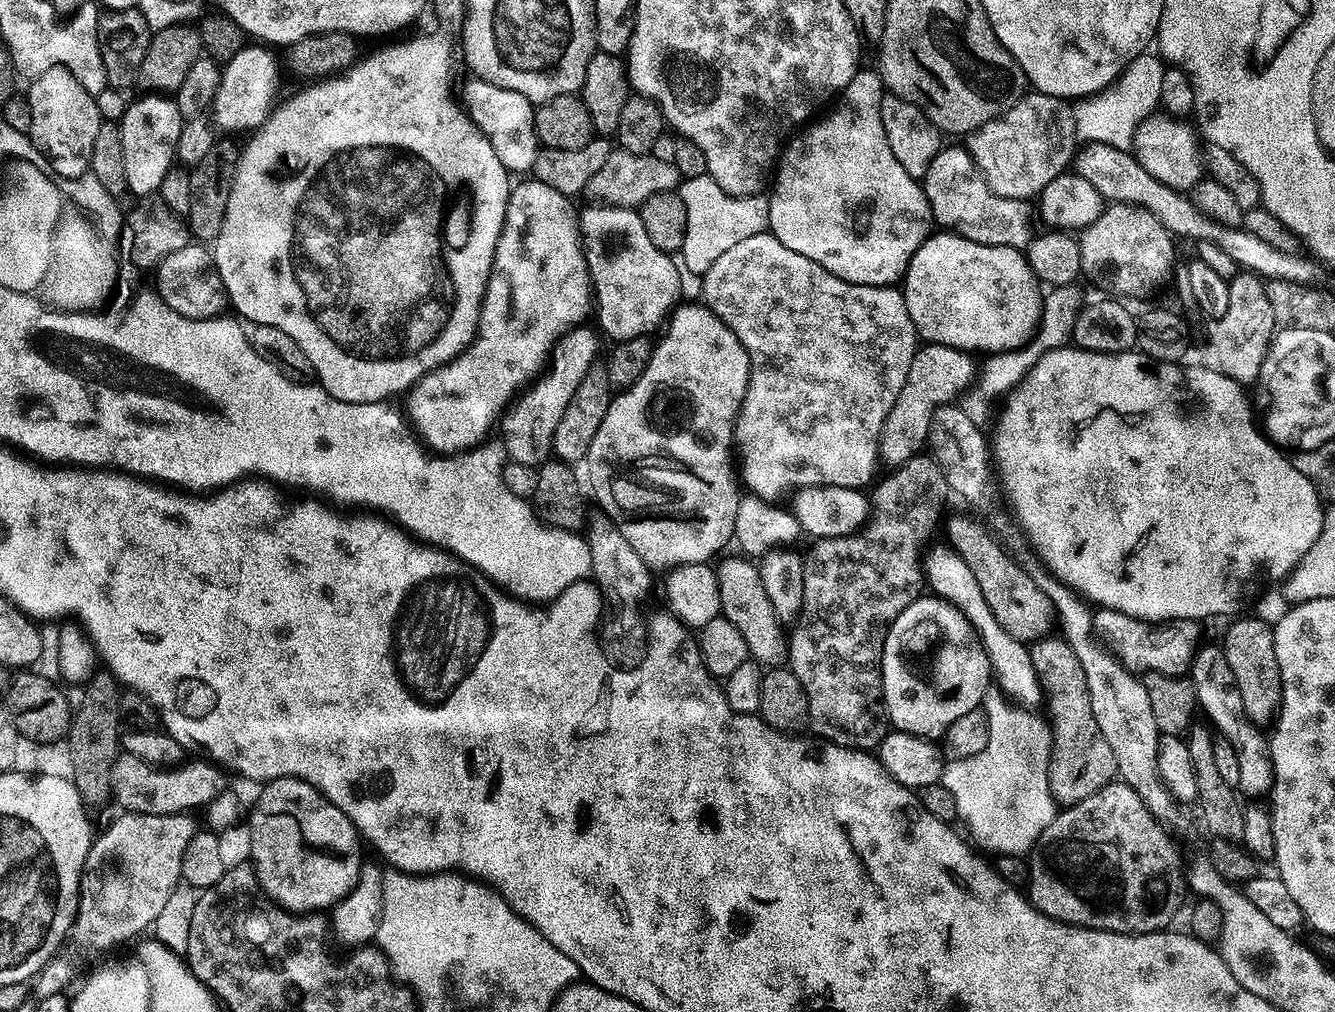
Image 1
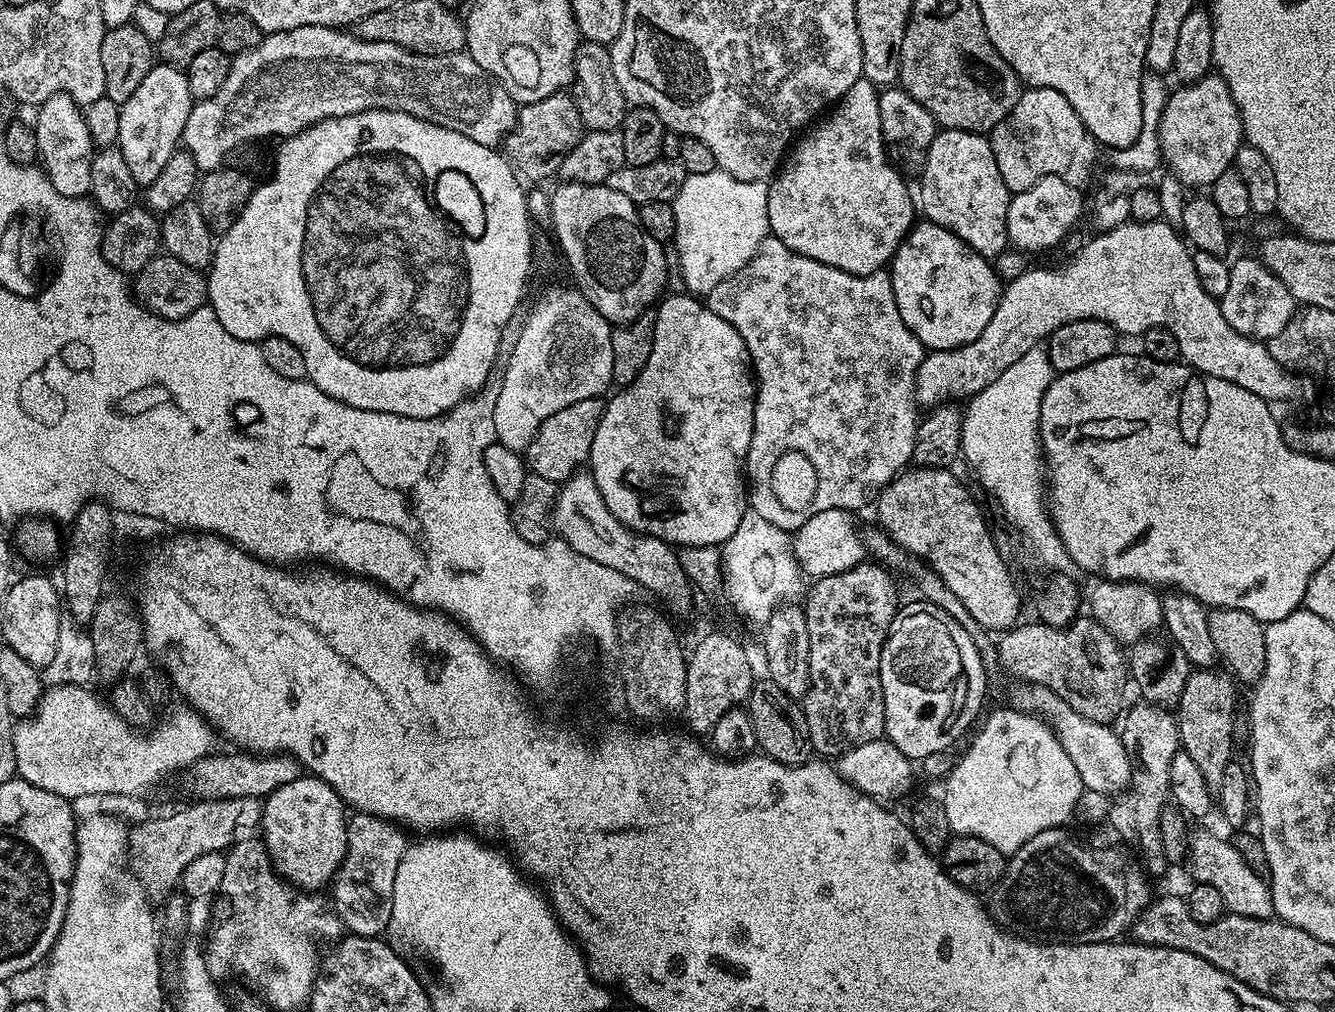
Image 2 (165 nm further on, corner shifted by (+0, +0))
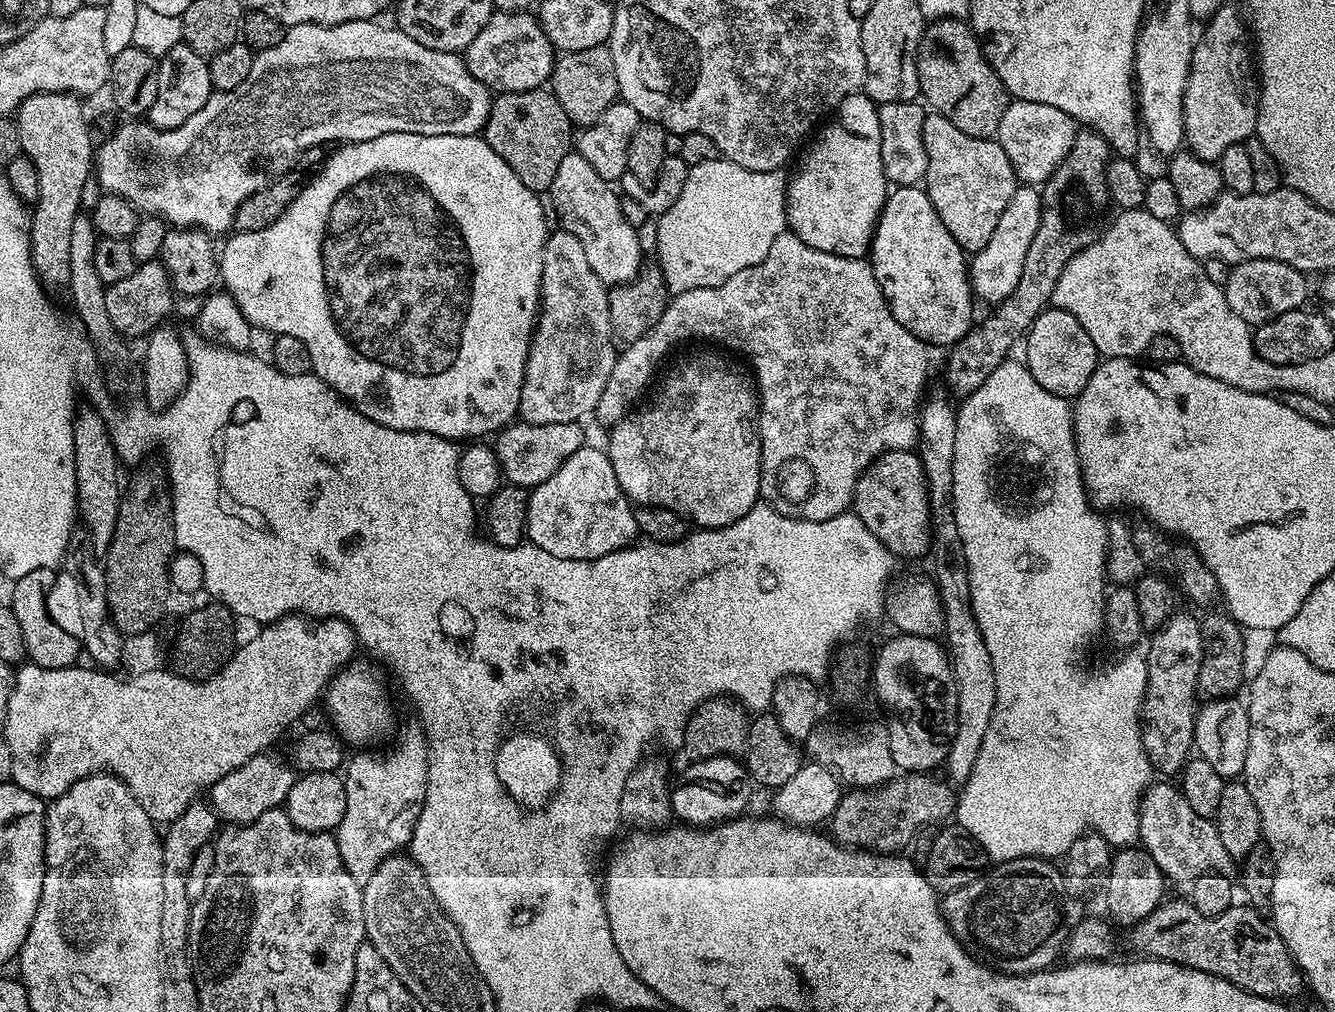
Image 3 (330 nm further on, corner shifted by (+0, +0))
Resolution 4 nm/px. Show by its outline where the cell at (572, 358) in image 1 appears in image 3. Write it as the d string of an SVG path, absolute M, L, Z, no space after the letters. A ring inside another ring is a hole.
M552 230L542 254L542 282L540 283L540 311L536 317L536 327L532 334L532 345L528 351L528 361L522 382L519 419L526 424L557 424L583 421L583 416L591 417L598 406L610 370L618 355L618 344L610 326L609 289L590 270L582 244L569 232Z

